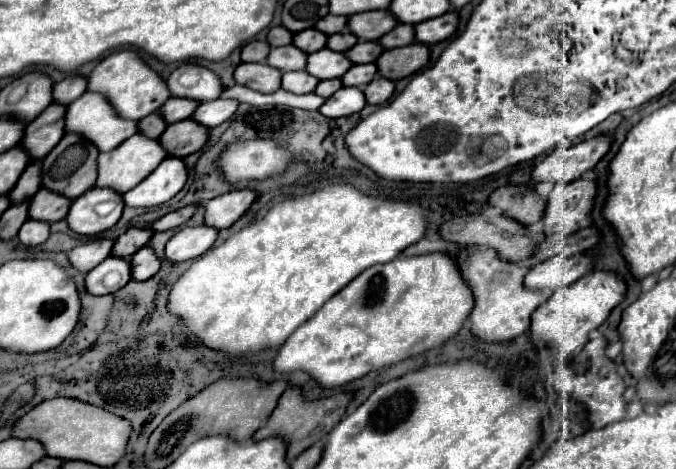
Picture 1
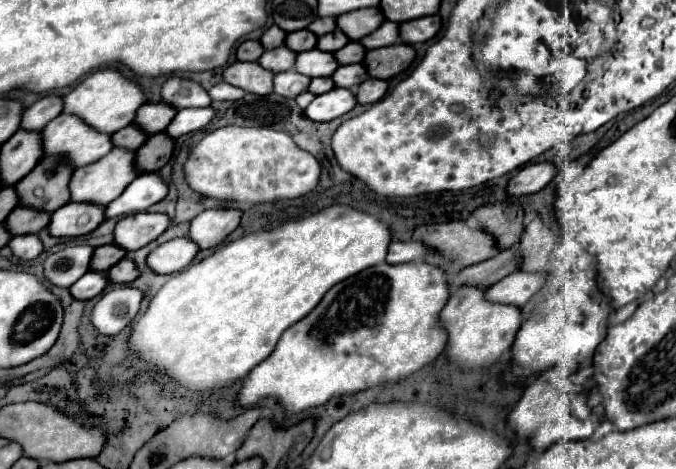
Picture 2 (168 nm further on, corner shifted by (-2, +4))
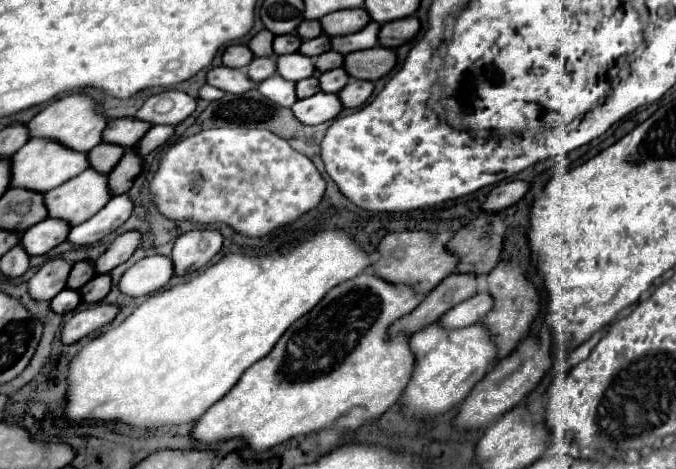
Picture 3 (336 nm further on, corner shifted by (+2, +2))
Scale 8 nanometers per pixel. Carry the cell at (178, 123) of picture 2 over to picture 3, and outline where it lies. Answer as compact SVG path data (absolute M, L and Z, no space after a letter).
M151 126L151 132L147 132L137 144L135 144L135 152L139 152L139 156L147 156L149 152L157 150L159 146L163 146L169 136L173 134L173 126Z

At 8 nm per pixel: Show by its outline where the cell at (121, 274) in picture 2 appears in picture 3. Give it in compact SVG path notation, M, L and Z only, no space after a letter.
M103 274L103 276L93 276L89 284L85 284L79 294L81 294L81 302L87 302L87 304L97 304L101 302L107 292L111 288L111 276L109 274Z

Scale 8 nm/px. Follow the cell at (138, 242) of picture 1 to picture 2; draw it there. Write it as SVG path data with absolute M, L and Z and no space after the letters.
M117 244L99 246L99 248L95 250L95 258L91 258L91 268L93 268L93 270L109 270L109 268L115 266L125 254L127 254L127 250L121 248L121 246L117 246Z

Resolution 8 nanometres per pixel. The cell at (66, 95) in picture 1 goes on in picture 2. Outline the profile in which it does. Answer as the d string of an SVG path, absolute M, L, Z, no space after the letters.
M43 96L25 110L21 128L43 130L47 126L47 122L51 122L55 116L61 114L61 110L63 110L63 98L61 96Z

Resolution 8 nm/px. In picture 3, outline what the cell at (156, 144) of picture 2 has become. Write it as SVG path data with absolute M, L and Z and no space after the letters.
M129 150L129 152L123 154L119 164L109 174L109 192L111 192L111 196L125 194L131 188L135 176L141 172L141 162L143 160L135 154L135 150Z

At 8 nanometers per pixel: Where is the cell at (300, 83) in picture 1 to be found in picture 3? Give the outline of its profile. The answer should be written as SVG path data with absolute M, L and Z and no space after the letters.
M277 74L271 76L271 78L267 78L267 80L263 80L263 82L257 86L257 90L259 90L265 98L269 98L271 102L275 102L275 104L279 104L279 106L283 106L283 108L291 108L291 104L297 100L297 96L295 96L295 84L283 80L283 78L277 76Z

